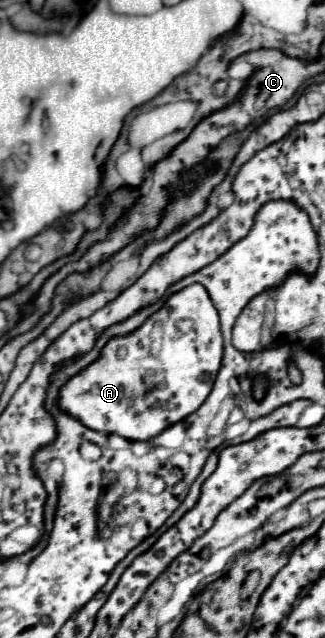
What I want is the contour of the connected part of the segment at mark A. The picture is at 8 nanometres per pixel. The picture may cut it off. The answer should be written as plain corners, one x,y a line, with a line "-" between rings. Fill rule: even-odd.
189,285
177,293
173,293
165,305
155,311
147,321
137,327
133,333
127,333
123,337
113,337
105,343
99,357
89,363
85,369
81,369
77,375
67,379
67,383
59,389
57,407
59,411
71,415
79,423
83,423
89,429
101,431
101,433
115,433
129,441
151,441
155,439
163,429
171,427
173,423
179,423
193,411
201,407
201,403
207,399
207,395
213,389
213,381
217,377
219,365
223,357
223,335
219,331
219,317
217,309
209,299
209,293
205,293
203,285
-
155,323
161,323
161,355
155,359
149,359
149,347
151,347
151,331

